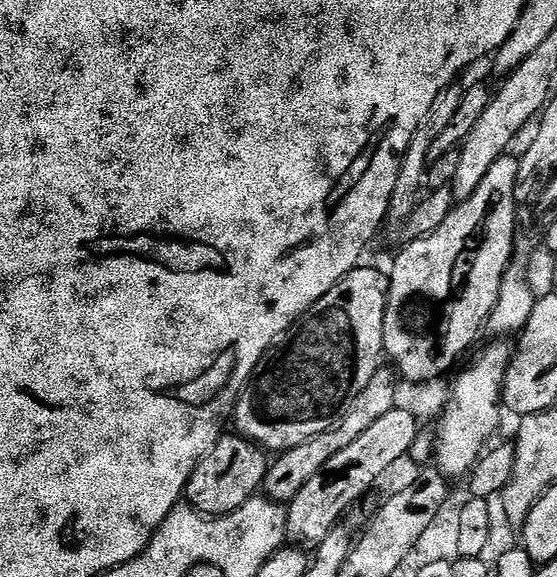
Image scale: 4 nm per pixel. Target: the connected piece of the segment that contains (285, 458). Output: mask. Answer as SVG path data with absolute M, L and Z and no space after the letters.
M388 369L377 370L375 376L371 376L371 384L367 384L367 388L359 392L359 400L351 404L351 412L347 412L347 416L335 429L323 432L299 444L299 448L284 450L270 461L269 471L265 474L264 497L276 504L287 504L295 500L295 496L299 496L300 490L303 489L303 484L307 484L311 476L319 473L323 464L331 460L331 456L343 452L343 448L348 448L354 440L359 440L359 436L363 436L363 432L371 428L371 424L377 423L382 416L387 416L387 412L391 412L398 405L397 382L399 383L399 378L392 369L389 369L390 371Z

